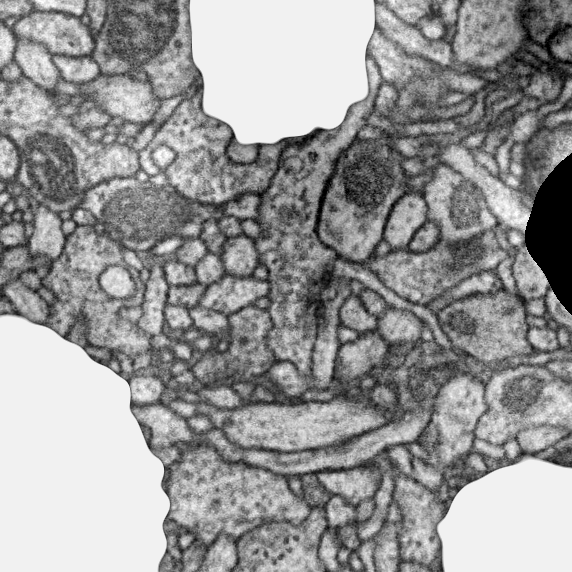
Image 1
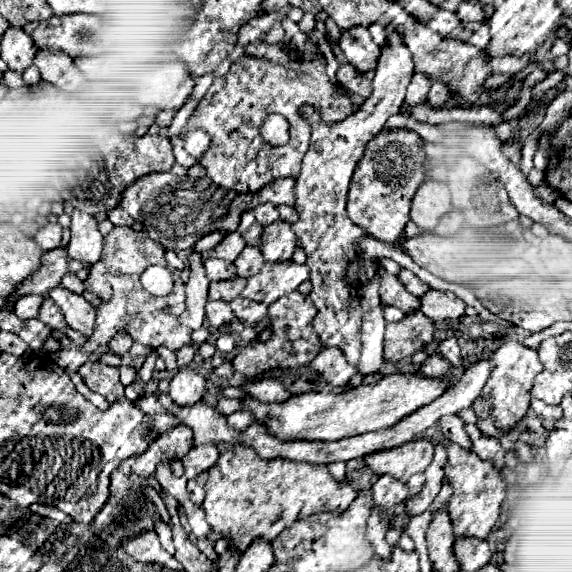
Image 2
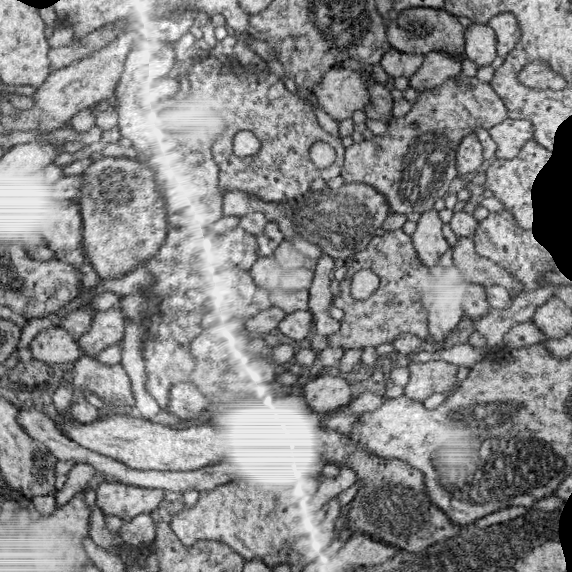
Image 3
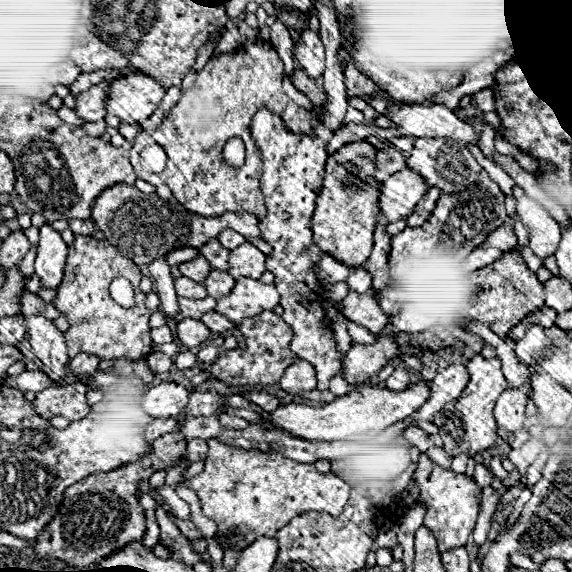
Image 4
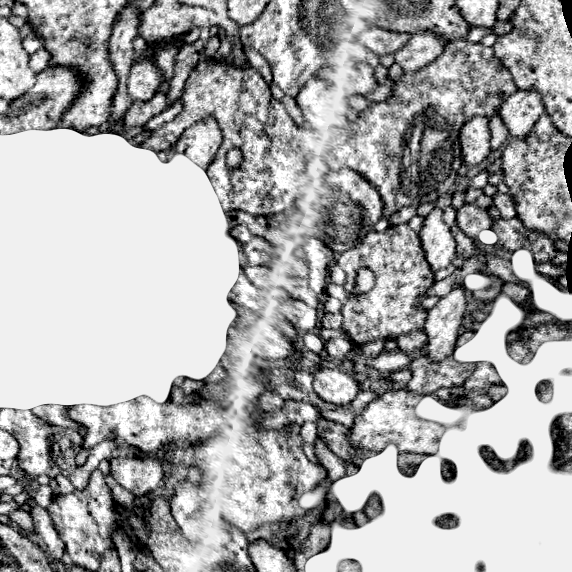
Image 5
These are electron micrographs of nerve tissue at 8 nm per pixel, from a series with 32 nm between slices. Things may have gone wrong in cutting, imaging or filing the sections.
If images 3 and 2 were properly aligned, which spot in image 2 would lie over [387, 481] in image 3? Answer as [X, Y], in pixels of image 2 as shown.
[134, 482]

